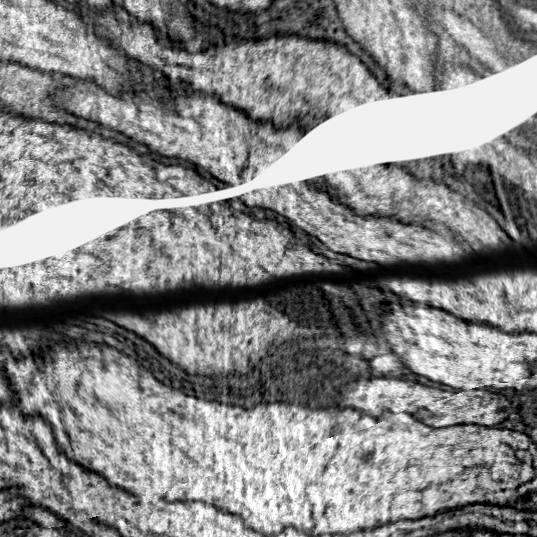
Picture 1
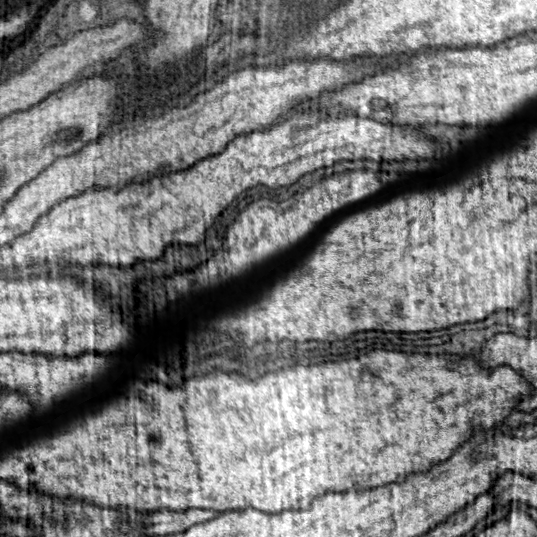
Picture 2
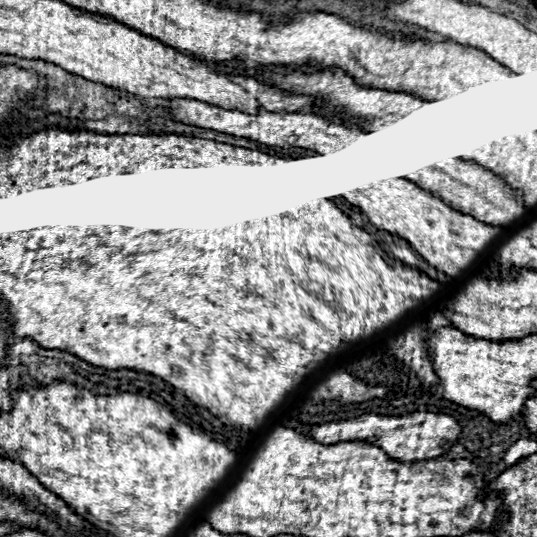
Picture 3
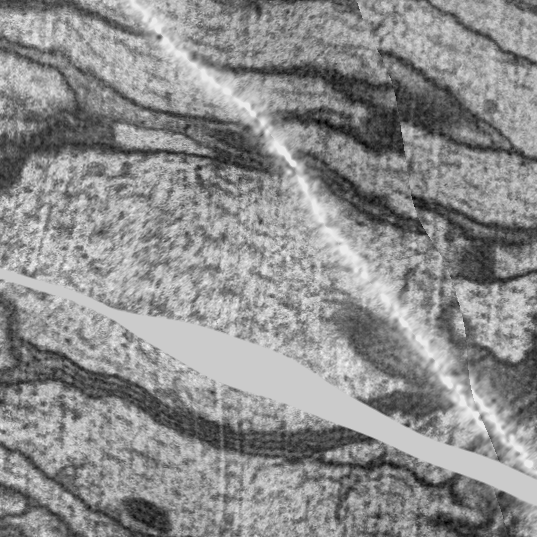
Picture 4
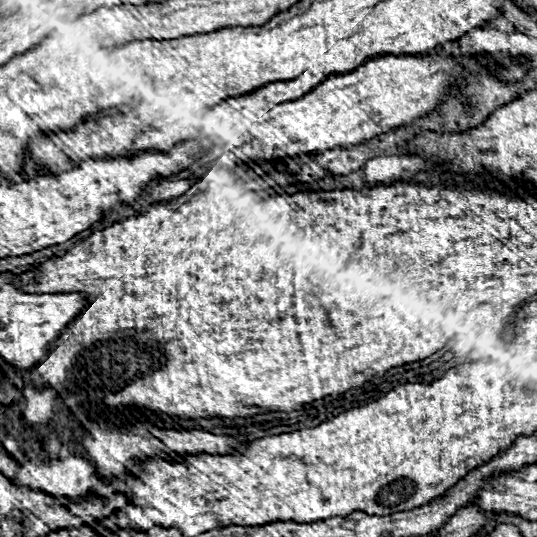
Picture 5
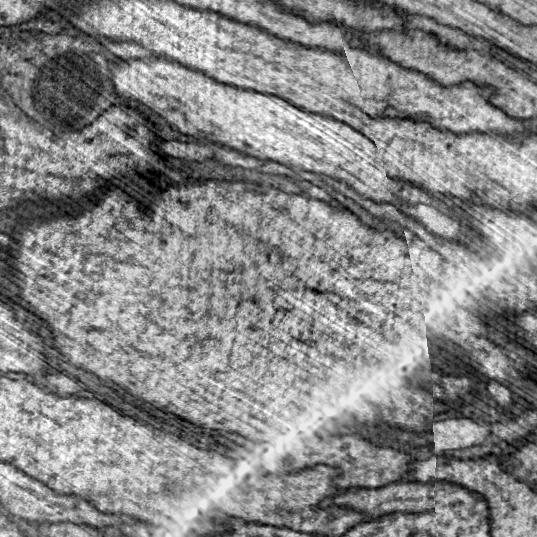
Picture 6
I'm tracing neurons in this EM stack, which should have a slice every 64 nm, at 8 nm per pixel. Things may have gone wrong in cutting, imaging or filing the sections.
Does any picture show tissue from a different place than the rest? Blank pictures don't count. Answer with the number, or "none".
none

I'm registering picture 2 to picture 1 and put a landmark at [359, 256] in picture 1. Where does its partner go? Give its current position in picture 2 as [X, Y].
[181, 243]

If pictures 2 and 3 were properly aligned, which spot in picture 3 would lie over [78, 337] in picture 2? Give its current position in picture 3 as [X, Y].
[470, 314]

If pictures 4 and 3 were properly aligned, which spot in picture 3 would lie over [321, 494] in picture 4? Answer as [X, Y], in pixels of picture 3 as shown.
[286, 478]

